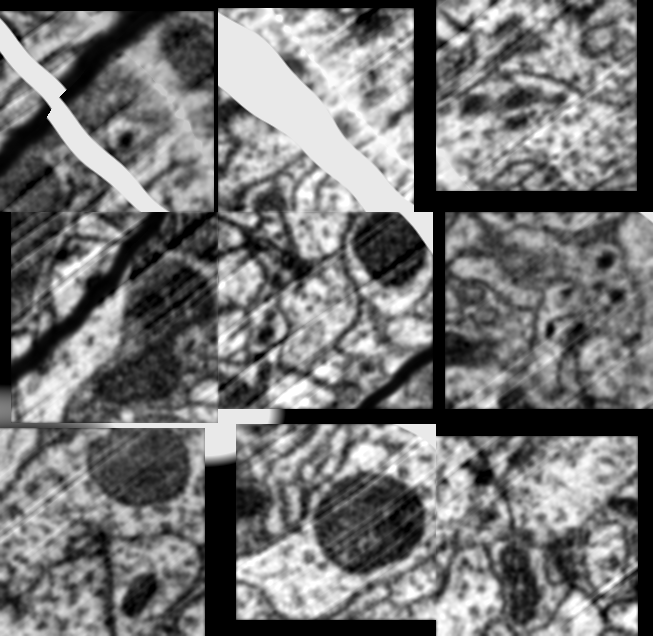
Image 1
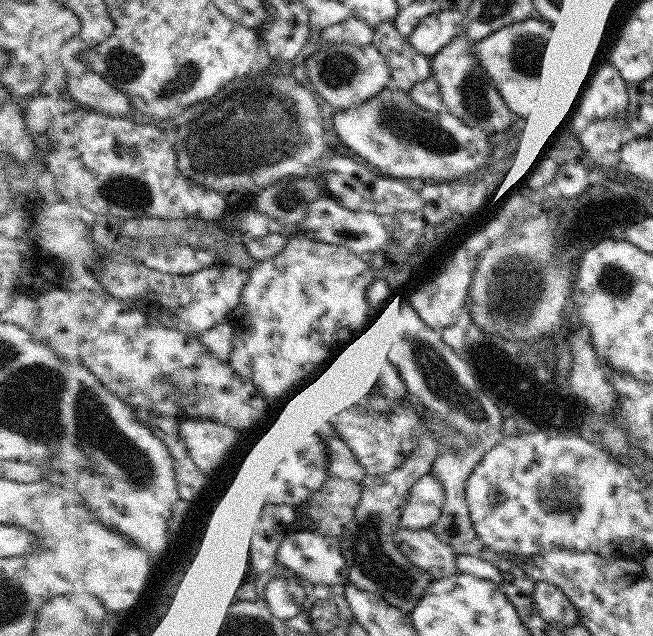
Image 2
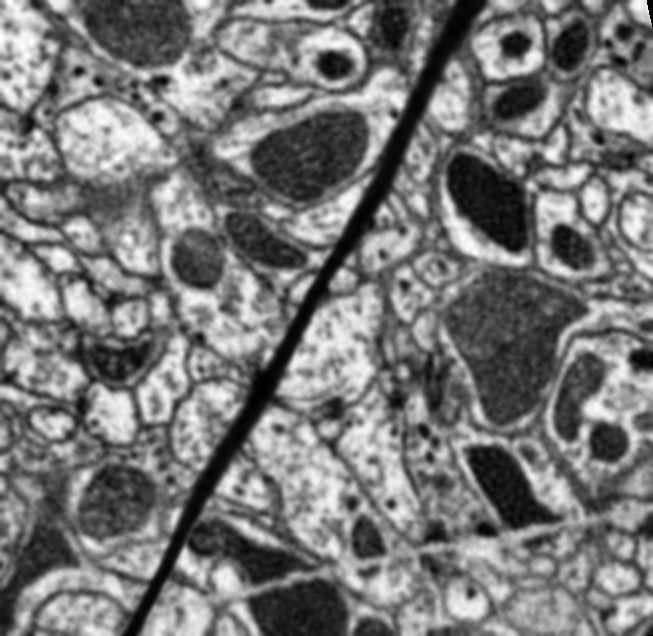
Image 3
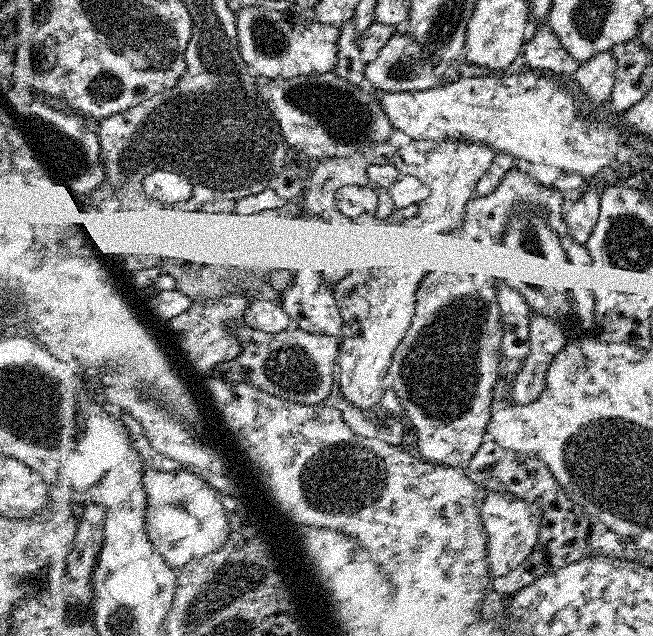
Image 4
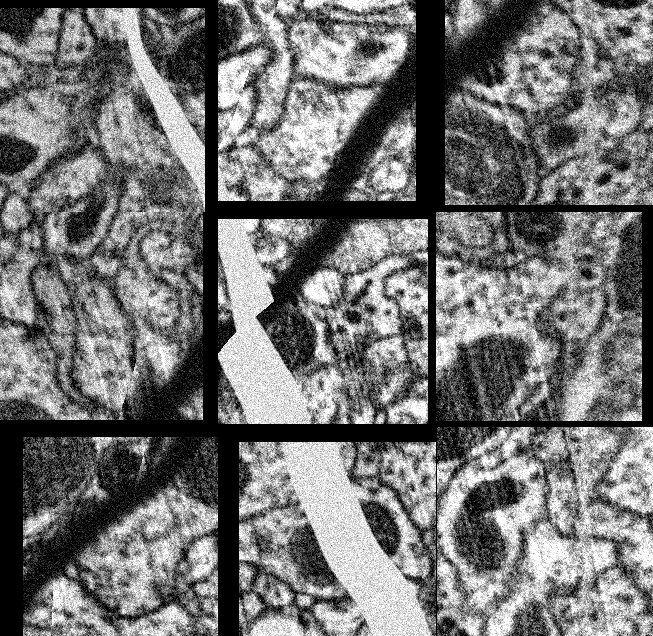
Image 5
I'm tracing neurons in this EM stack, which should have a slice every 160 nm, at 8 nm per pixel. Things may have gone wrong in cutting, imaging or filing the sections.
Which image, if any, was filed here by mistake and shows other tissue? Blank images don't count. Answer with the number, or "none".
none

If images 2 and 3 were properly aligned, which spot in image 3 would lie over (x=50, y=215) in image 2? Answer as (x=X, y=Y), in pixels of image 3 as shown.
(x=501, y=564)

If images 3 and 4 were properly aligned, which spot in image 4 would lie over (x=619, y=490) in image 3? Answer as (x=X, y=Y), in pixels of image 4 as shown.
(x=47, y=48)

